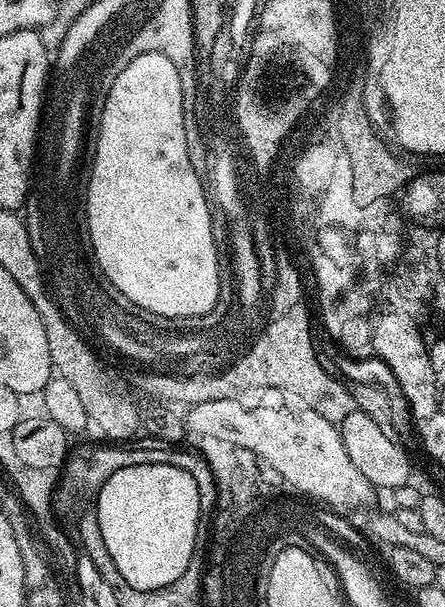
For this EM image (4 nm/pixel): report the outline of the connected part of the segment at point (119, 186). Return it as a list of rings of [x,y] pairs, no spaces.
[[[143,53],[115,77],[106,103],[102,106],[99,114],[101,128],[97,131],[97,152],[91,155],[94,169],[90,172],[92,194],[88,195],[90,210],[87,212],[87,217],[89,218],[95,257],[103,271],[107,273],[111,285],[115,285],[115,289],[119,289],[119,293],[126,301],[145,313],[157,313],[163,317],[192,320],[196,316],[205,315],[217,304],[223,280],[221,280],[221,267],[217,264],[217,243],[213,240],[213,219],[209,216],[208,205],[205,204],[207,196],[203,189],[203,179],[202,176],[197,175],[189,160],[191,139],[184,131],[185,111],[179,111],[179,107],[187,107],[187,105],[179,105],[179,103],[187,103],[187,101],[179,101],[179,97],[185,97],[179,85],[179,73],[175,69],[175,65],[171,65],[171,61],[167,57],[163,57],[163,53]]]

